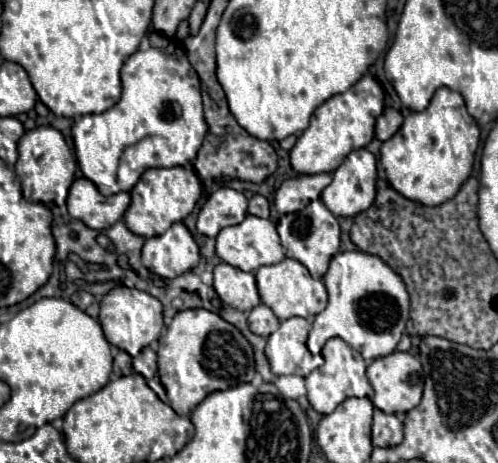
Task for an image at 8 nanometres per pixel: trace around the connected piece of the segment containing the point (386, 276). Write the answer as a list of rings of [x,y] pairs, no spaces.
[[[364,251],[336,253],[324,275],[324,285],[328,289],[328,307],[322,313],[318,313],[314,319],[314,333],[318,335],[320,345],[324,345],[332,337],[340,337],[352,349],[356,349],[366,361],[372,361],[396,351],[396,345],[404,333],[404,325],[408,319],[410,297],[406,293],[404,281],[380,257],[374,257]]]

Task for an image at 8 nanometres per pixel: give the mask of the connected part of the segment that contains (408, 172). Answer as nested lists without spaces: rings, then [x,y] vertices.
[[[440,87],[424,111],[410,113],[398,133],[382,143],[379,175],[410,201],[430,207],[442,205],[470,177],[478,143],[480,129],[468,115],[462,95]]]

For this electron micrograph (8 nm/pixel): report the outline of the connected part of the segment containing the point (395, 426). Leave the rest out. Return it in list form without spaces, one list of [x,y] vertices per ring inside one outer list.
[[[374,409],[374,423],[372,423],[372,445],[376,447],[396,447],[404,439],[402,423],[396,415],[382,413]]]

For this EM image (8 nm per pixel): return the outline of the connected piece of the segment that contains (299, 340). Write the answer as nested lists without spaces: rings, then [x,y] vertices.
[[[290,317],[268,337],[266,357],[274,375],[306,377],[314,371],[314,359],[306,347],[311,328],[312,323],[308,319]]]

